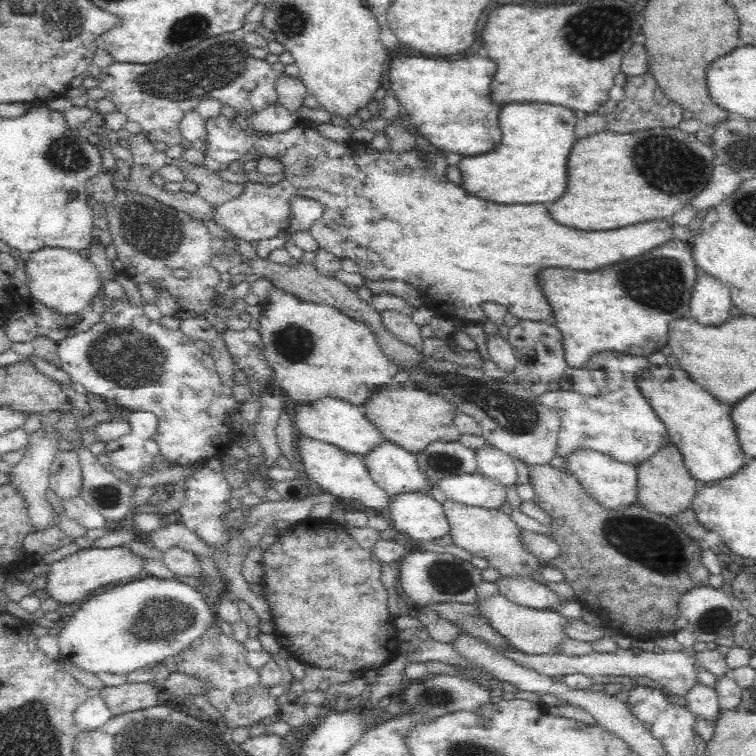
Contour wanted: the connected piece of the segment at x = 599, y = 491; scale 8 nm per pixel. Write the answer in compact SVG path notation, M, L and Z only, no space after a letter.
M577 449L570 456L566 457L566 470L577 481L580 486L597 500L602 506L614 510L626 508L630 504L637 504L637 474L636 466L630 463L620 463L600 452L591 451L590 449Z

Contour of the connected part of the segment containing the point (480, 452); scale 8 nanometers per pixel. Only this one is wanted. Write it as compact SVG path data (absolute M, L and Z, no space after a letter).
M485 443L474 451L477 456L477 471L488 478L508 486L517 481L515 458Z

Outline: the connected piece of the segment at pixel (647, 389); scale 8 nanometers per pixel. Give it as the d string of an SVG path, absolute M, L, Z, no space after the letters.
M649 364L649 368L637 373L637 384L646 401L650 403L667 428L670 440L679 449L688 472L699 483L714 483L716 480L730 478L750 460L740 448L738 435L730 418L730 410L720 404L707 390L696 384L685 370L665 364Z

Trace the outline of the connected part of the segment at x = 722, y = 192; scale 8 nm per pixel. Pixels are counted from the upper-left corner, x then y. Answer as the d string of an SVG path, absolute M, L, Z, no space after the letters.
M716 163L709 184L706 184L706 187L698 195L695 195L687 205L696 209L697 212L717 206L732 194L743 180L736 169Z

